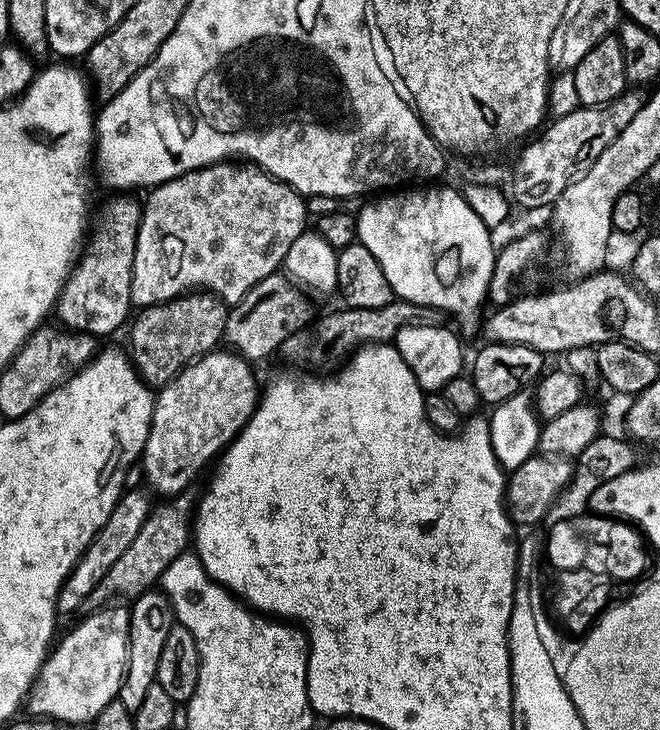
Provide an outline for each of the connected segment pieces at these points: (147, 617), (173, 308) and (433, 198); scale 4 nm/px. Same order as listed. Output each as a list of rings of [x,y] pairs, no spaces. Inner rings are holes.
[[[149,590],[131,601],[128,608],[130,618],[130,638],[128,639],[128,668],[124,671],[124,681],[120,684],[118,699],[126,710],[133,714],[142,706],[142,698],[146,698],[146,690],[156,683],[158,674],[158,658],[162,655],[162,646],[170,635],[174,623],[172,603],[162,590]]]
[[[197,290],[177,299],[141,309],[130,329],[130,358],[140,376],[152,388],[167,385],[198,356],[211,352],[224,340],[229,307],[212,292]]]
[[[422,186],[420,190],[398,190],[381,195],[372,203],[365,203],[356,216],[357,241],[366,246],[378,260],[395,297],[423,308],[451,312],[459,323],[459,333],[467,339],[481,331],[484,318],[482,304],[485,304],[489,295],[497,249],[492,242],[491,229],[471,210],[461,191],[432,187],[436,186]]]

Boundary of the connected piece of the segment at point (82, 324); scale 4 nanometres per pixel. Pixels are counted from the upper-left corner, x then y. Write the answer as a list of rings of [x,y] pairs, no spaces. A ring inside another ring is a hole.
[[[116,194],[104,208],[100,225],[91,233],[86,251],[68,274],[68,281],[56,301],[54,316],[65,329],[87,332],[97,338],[108,336],[130,320],[128,311],[133,311],[130,282],[134,278],[134,248],[138,246],[141,201],[132,194]],[[85,254],[85,256],[84,256]],[[84,256],[84,257],[83,257]]]

